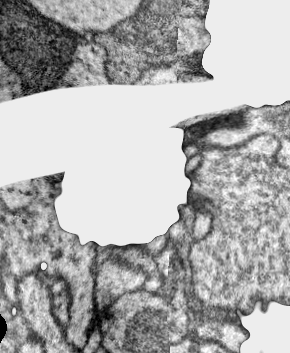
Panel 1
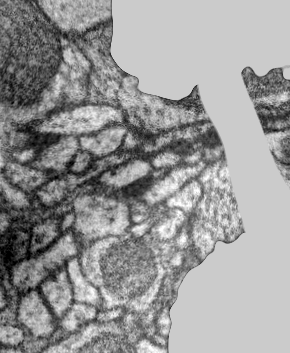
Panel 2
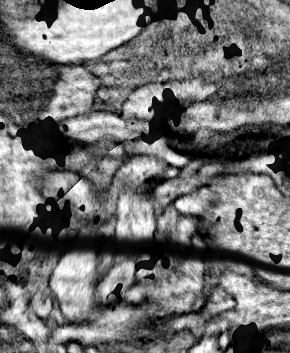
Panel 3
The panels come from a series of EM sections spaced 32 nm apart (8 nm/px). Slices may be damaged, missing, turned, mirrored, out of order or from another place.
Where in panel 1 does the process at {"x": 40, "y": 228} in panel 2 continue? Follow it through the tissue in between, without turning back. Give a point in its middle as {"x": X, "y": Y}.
{"x": 61, "y": 307}

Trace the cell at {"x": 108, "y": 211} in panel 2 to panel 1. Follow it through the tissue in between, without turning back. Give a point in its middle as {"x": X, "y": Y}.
{"x": 114, "y": 280}

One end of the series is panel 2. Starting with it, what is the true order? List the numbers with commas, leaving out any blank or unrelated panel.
2, 3, 1

